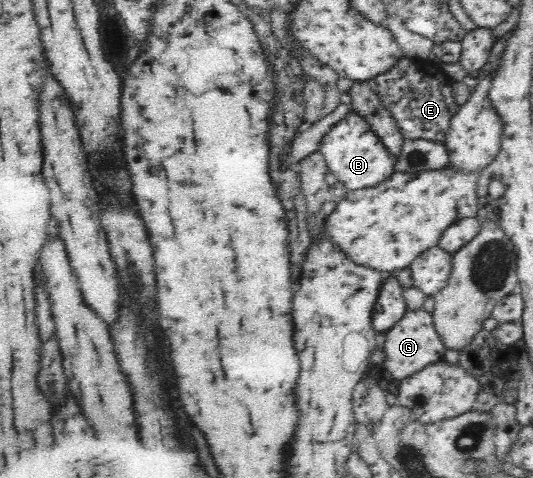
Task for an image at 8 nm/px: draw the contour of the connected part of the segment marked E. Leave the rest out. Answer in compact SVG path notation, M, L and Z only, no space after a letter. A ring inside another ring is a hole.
M415 49L401 55L388 70L374 74L368 85L396 119L403 138L422 139L445 144L451 118L460 104L454 99L453 81L438 64L438 56Z

